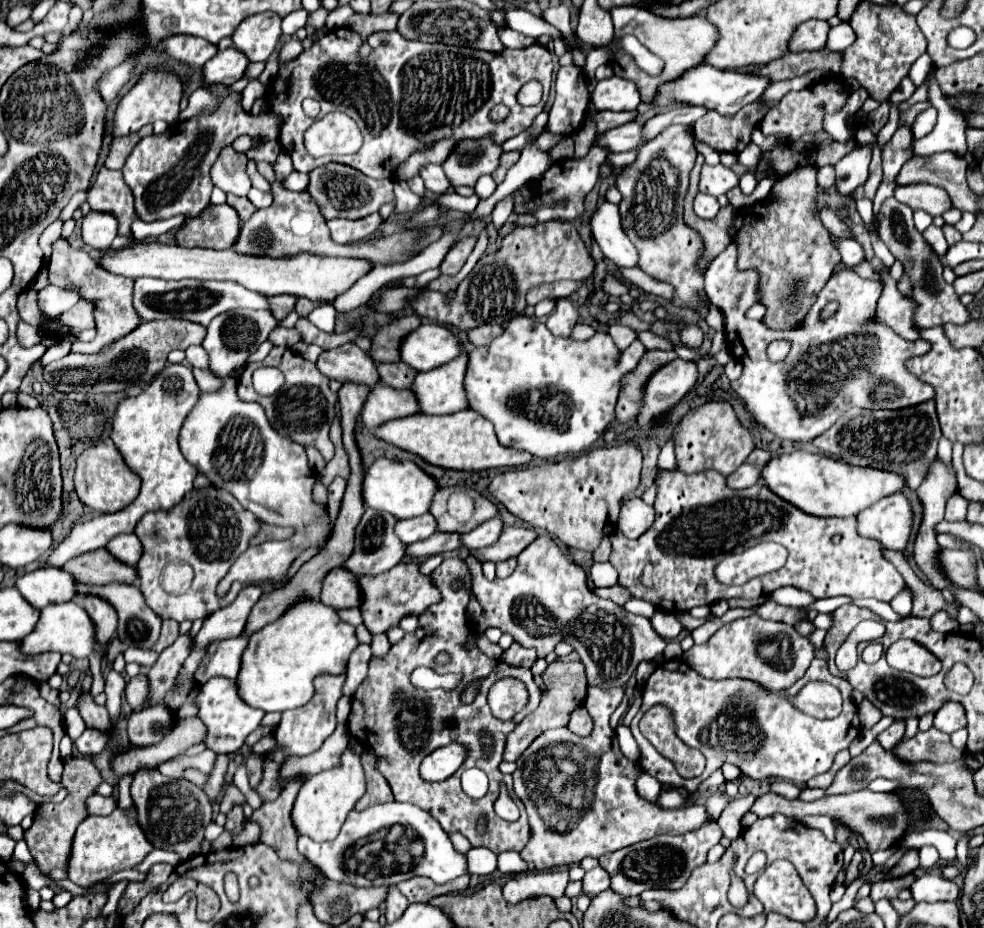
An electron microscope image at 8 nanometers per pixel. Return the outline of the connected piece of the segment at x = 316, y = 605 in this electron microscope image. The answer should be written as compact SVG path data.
M302 600L280 620L248 638L236 678L240 698L248 706L264 712L284 712L304 706L314 696L312 680L326 672L340 674L356 644L356 628L342 622L334 608L322 602Z

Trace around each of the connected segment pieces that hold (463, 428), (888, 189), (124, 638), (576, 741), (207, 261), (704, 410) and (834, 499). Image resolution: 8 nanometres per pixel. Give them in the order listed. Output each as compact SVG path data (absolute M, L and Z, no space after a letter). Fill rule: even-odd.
M460 410L448 416L414 414L406 418L396 418L378 426L374 430L374 436L400 450L420 456L432 466L446 468L446 470L480 472L488 468L512 468L512 466L524 466L532 462L532 456L528 452L518 452L500 446L498 438L494 436L492 424L472 410Z
M904 124L900 126L892 140L882 148L882 164L884 164L884 180L880 182L880 188L876 192L874 198L874 230L878 232L878 212L880 212L880 204L884 204L884 200L894 196L896 190L896 176L902 168L902 164L912 158L912 132L910 128Z
M104 584L104 586L80 586L80 596L82 594L94 594L100 596L102 600L108 600L108 604L112 604L112 608L118 614L118 638L120 642L124 642L126 646L138 646L148 650L160 636L160 618L152 612L152 608L148 608L148 604L144 602L142 592L138 590L136 584Z
M588 686L586 708L594 718L592 734L582 738L570 732L570 728L548 730L536 738L516 760L516 770L512 772L514 792L526 806L532 832L520 856L526 862L534 862L536 870L570 866L586 856L600 858L602 854L648 840L652 836L696 830L706 822L704 806L664 810L638 796L634 780L640 768L636 762L624 758L618 748L616 734L608 724L610 714L618 708L622 696L622 688L602 690ZM570 766L580 766L578 774L572 776Z
M144 240L128 248L106 250L98 258L98 266L104 268L106 272L120 274L132 280L140 276L152 276L162 280L182 280L182 278L232 280L252 292L260 292L262 296L294 294L294 296L306 296L308 300L324 300L324 302L332 302L336 296L346 292L358 278L362 278L370 270L366 260L354 260L354 258L322 258L314 254L298 254L288 258L244 256L234 250L184 248L178 244L144 242Z
M706 402L694 410L688 410L684 418L674 426L672 438L674 438L676 458L678 458L678 470L684 474L694 474L700 470L714 468L720 474L728 476L754 450L750 432L742 428L728 402Z
M804 450L770 458L762 466L760 482L768 490L776 492L776 496L780 496L782 500L790 500L792 506L802 508L802 512L808 512L812 516L824 516L824 518L826 516L838 516L838 518L856 516L864 508L878 502L880 498L890 496L906 486L904 478L892 472L850 466L850 464L832 460L828 456L810 454Z

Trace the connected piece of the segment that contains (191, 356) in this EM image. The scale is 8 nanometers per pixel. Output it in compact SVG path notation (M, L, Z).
M192 346L192 348L186 348L186 360L192 364L192 366L198 366L202 370L208 370L208 354L202 346Z

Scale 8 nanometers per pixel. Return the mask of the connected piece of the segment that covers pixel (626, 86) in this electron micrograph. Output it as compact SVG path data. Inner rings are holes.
M612 76L600 80L594 90L594 106L596 110L636 110L640 104L640 90L632 80L624 80L620 76Z

